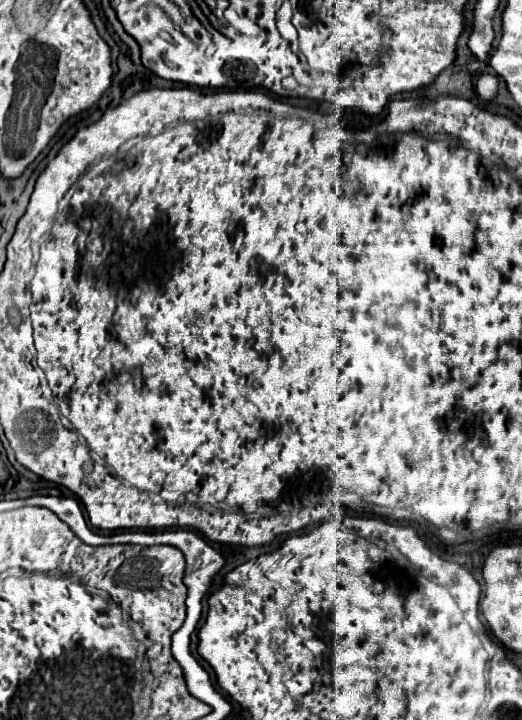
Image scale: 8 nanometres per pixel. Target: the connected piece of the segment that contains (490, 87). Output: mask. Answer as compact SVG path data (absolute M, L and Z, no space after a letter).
M481 75L475 85L476 92L479 98L485 102L490 103L494 100L497 94L498 82L493 75Z

